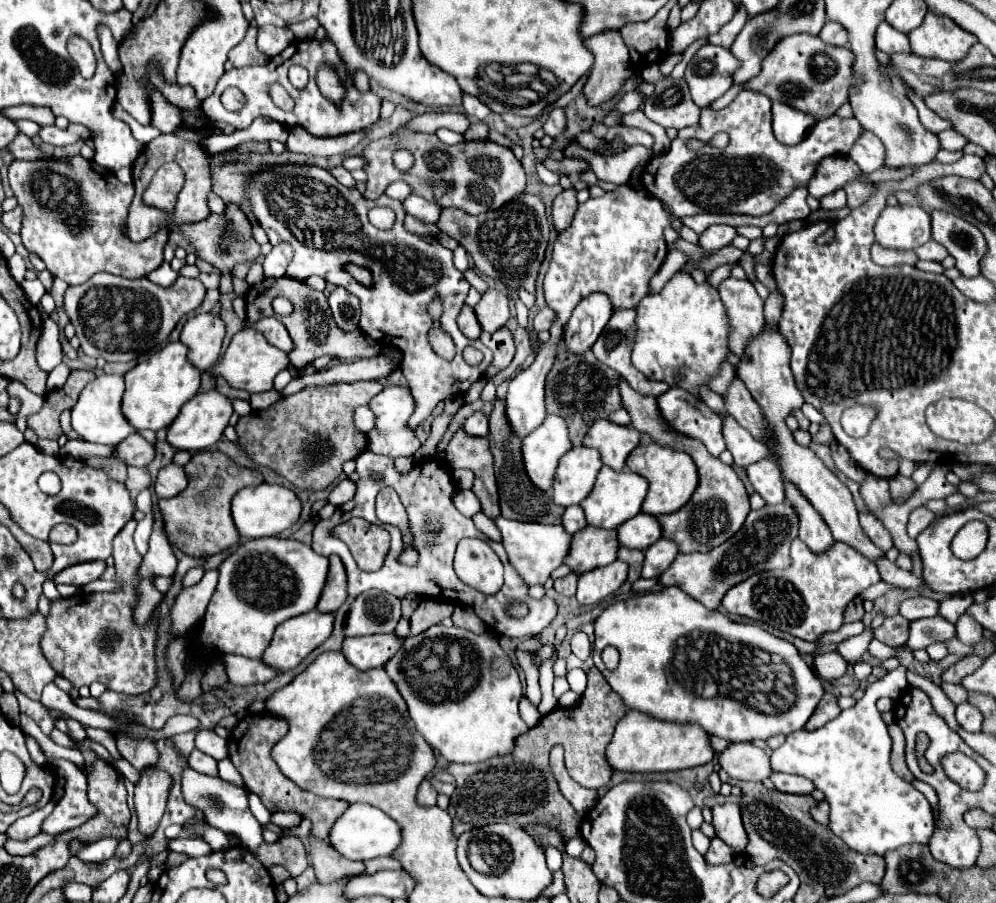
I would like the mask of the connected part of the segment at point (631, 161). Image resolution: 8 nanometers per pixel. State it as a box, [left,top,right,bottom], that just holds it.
[564,142,650,186]

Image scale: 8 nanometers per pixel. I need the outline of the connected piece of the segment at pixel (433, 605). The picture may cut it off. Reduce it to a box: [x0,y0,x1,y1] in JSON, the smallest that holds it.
[410,601,454,635]

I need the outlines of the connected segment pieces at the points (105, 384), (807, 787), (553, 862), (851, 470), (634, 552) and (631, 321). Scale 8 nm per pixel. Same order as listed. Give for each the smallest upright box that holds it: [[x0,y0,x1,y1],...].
[[72,373,156,445],[772,773,816,795],[546,847,562,871],[830,440,864,483],[620,547,644,583],[592,309,670,397]]

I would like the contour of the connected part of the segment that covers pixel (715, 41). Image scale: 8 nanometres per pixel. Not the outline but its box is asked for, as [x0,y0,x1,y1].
[708,5,748,47]

